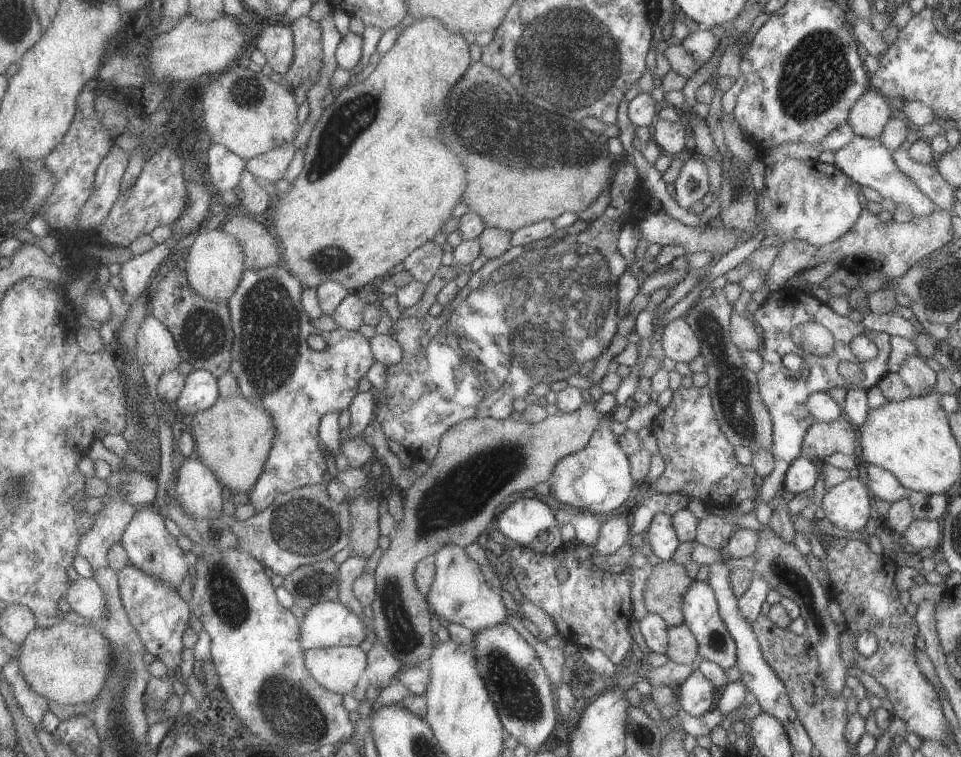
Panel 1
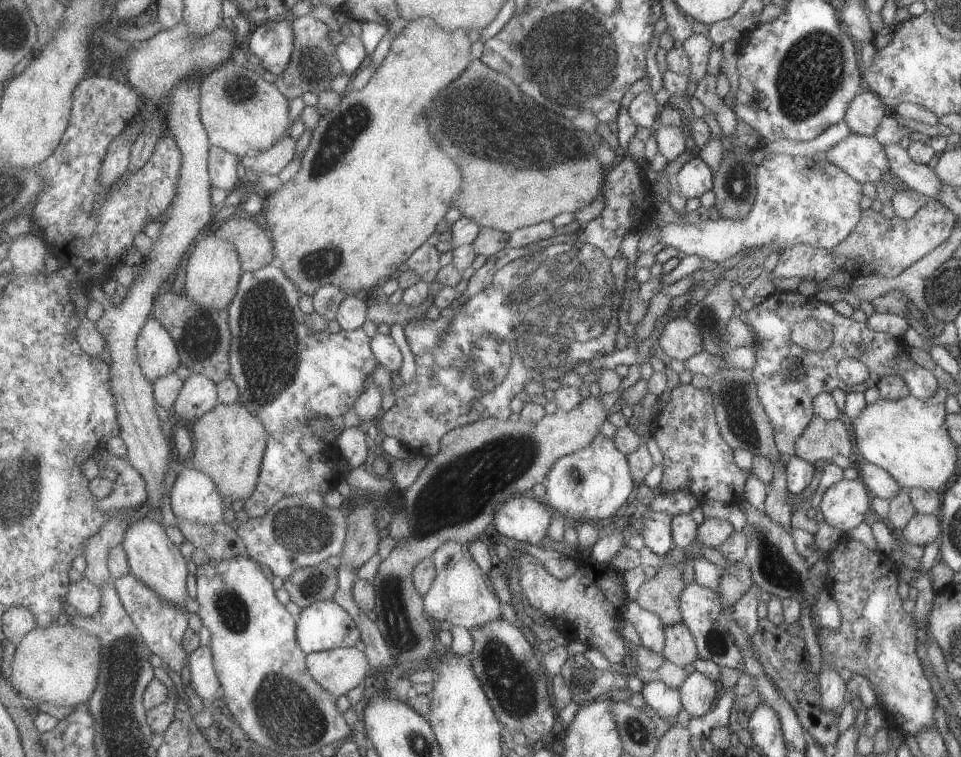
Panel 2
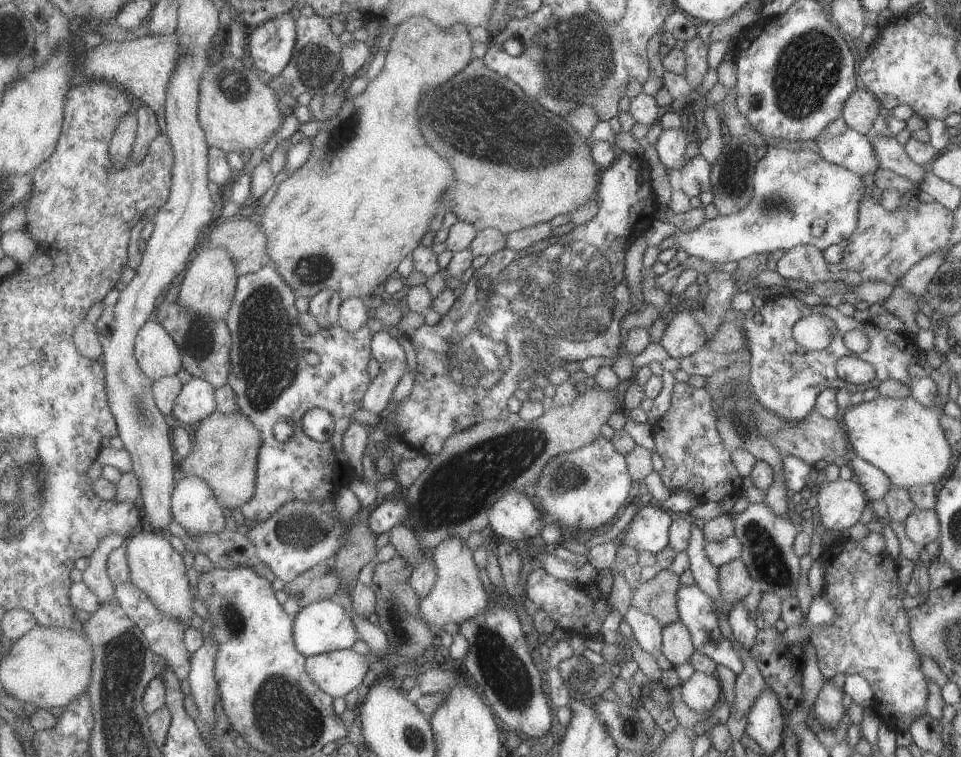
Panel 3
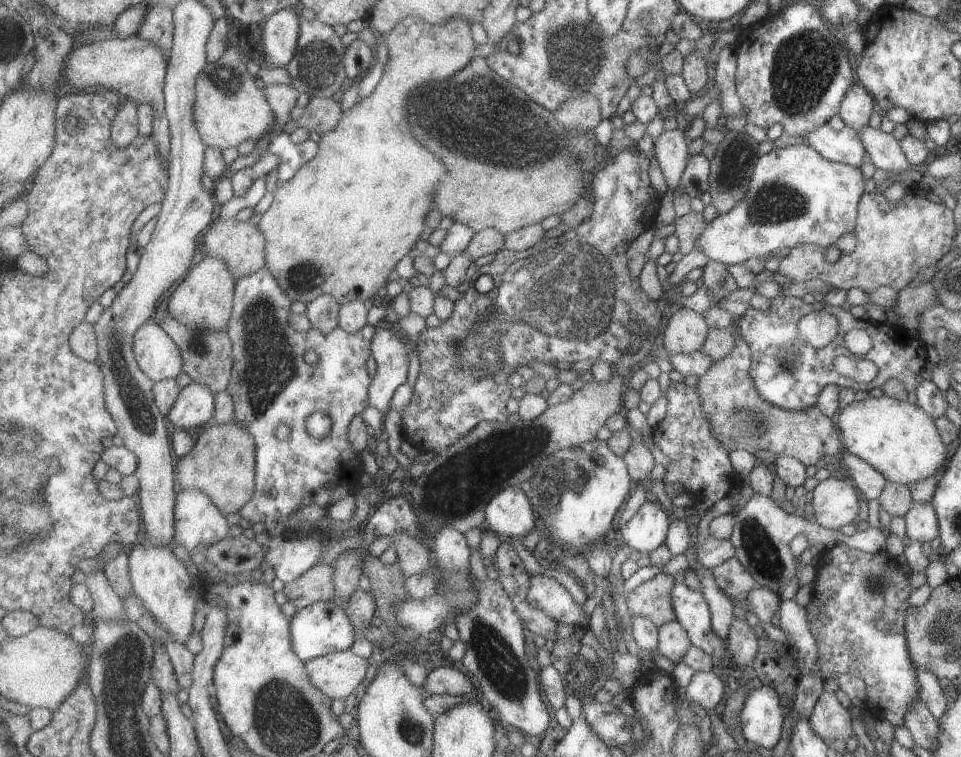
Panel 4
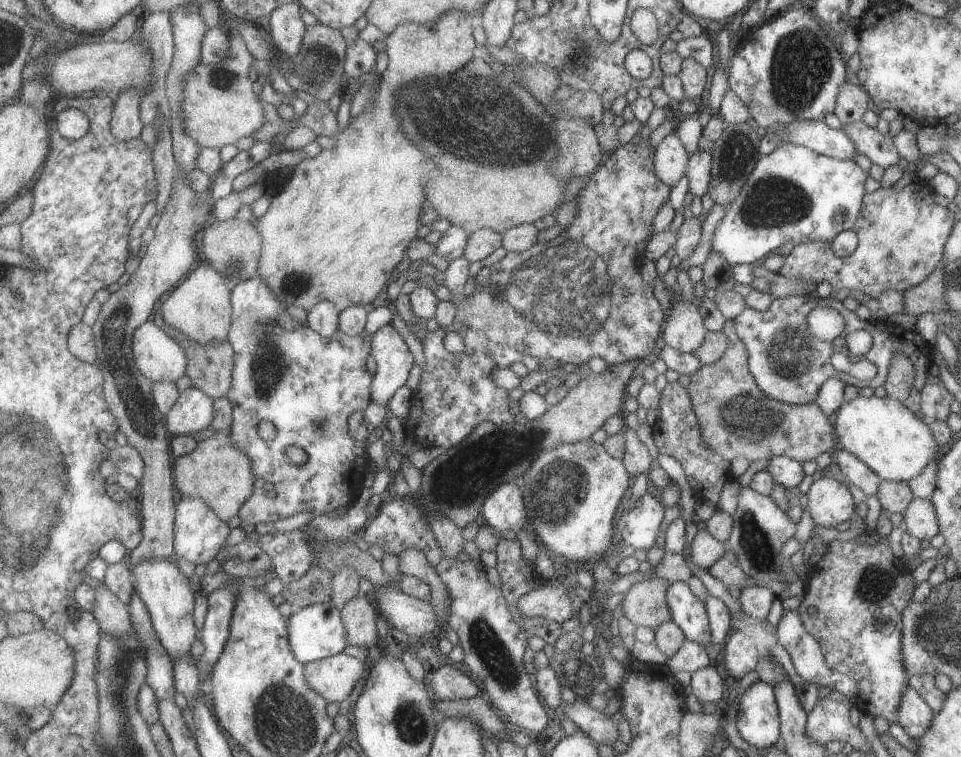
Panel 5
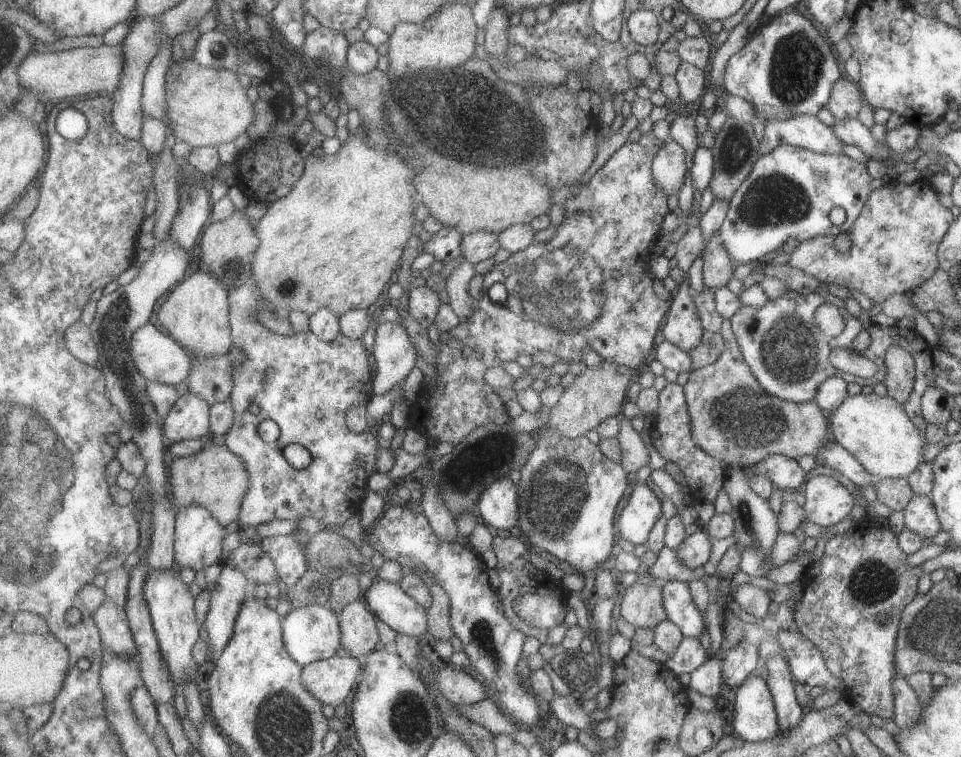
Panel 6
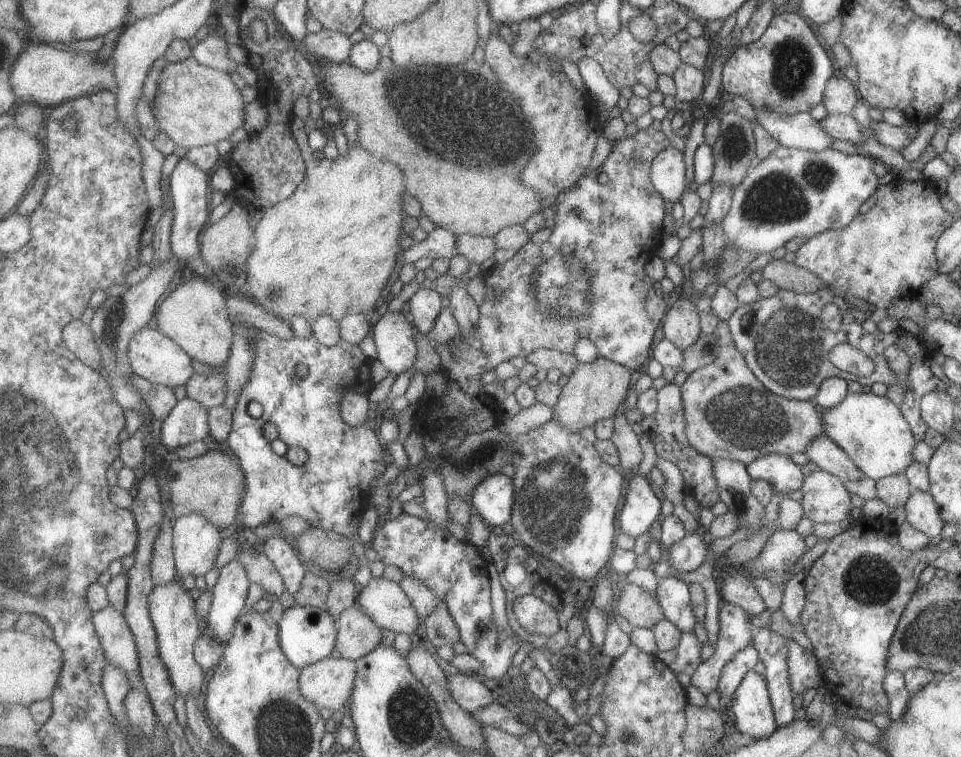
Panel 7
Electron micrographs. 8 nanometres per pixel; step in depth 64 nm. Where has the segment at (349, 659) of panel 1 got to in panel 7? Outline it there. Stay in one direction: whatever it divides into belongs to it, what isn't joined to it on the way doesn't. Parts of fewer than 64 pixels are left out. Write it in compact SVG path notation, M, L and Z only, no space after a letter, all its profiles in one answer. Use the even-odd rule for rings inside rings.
M329 657L302 670L301 691L319 709L343 710L352 701L357 676L357 661Z

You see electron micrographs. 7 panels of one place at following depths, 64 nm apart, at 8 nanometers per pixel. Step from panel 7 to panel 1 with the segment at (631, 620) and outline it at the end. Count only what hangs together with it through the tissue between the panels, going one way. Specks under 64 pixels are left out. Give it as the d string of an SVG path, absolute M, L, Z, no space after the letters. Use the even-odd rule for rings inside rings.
M661 561L647 568L642 596L648 613L658 614L668 627L684 622L682 596L691 584L683 565Z

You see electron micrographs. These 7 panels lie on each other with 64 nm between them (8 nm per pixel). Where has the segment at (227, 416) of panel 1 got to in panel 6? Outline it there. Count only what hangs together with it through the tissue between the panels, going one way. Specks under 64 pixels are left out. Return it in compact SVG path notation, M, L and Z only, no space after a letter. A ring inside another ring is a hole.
M220 439L203 448L201 452L187 457L174 457L171 465L170 482L173 487L173 497L179 509L187 508L189 504L201 504L211 510L211 514L223 524L239 521L243 502L247 492L251 490L251 474L237 454Z

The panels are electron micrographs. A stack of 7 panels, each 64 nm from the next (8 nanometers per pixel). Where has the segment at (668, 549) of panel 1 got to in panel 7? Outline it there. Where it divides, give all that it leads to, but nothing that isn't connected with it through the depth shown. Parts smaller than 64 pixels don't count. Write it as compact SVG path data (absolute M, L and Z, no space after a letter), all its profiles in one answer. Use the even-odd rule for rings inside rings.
M633 476L627 482L625 502L621 506L621 532L635 540L649 532L649 528L660 514L661 502L649 488L646 477Z

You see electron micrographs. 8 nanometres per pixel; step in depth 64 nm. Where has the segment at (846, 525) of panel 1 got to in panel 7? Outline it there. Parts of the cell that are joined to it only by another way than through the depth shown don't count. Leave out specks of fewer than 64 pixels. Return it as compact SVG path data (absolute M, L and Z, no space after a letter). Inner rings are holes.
M823 470L807 474L797 499L811 523L836 523L850 514L851 498L842 481Z

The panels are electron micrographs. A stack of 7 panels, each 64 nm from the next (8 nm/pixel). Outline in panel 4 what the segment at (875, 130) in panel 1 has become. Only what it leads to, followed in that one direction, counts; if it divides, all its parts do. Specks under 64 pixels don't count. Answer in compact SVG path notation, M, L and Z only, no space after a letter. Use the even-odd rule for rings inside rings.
M851 84L839 102L837 115L853 131L859 132L869 124L869 116L877 107L873 98L859 84Z

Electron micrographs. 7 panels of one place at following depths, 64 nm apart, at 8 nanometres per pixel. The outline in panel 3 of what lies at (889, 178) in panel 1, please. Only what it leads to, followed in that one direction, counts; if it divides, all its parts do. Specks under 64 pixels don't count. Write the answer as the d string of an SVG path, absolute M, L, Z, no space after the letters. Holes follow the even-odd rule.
M846 128L839 136L827 136L825 129L814 139L819 155L835 166L841 166L859 180L866 174L873 175L877 170L877 158L869 144L869 137Z

